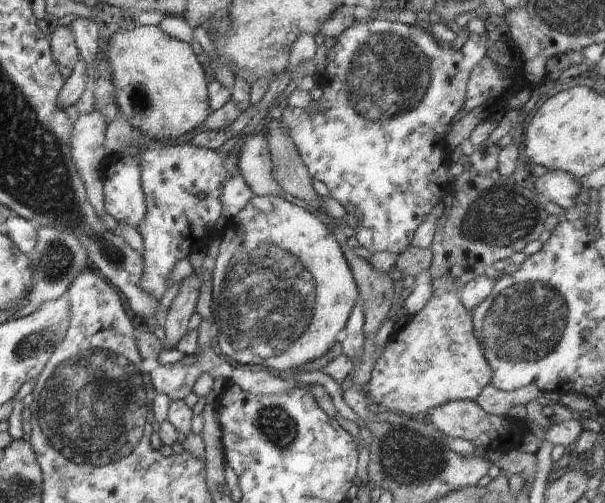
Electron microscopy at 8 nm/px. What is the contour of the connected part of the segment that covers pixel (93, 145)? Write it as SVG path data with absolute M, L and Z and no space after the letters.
M99 111L80 114L70 139L72 157L86 187L88 200L99 217L105 213L101 172L104 166L102 161L106 156L104 143L107 128L108 123Z

